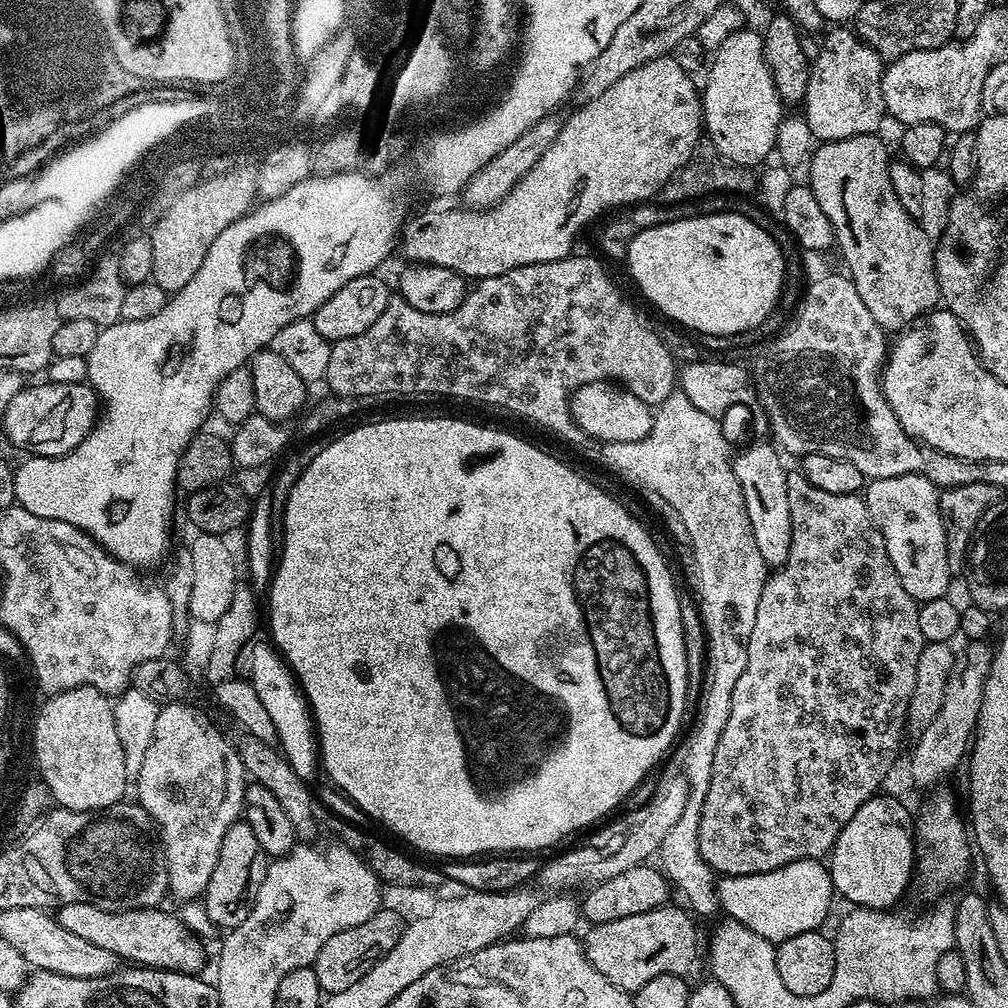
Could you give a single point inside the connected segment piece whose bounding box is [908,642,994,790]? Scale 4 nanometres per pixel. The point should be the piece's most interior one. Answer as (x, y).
(946, 739)

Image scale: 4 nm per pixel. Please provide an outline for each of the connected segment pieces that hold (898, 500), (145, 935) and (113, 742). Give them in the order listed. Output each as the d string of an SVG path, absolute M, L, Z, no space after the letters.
M902 474L871 481L862 495L876 529L886 542L890 562L894 562L894 570L898 570L898 578L902 578L906 594L918 602L945 599L949 595L948 579L953 579L954 574L948 565L940 492L936 485L918 474Z
M70 902L63 904L55 913L56 920L78 938L110 950L121 961L132 966L163 968L169 972L199 973L204 964L204 948L201 937L192 932L174 911L164 912L163 907L139 908L125 912L102 910L90 906L90 902Z
M78 686L78 691L69 692L53 700L40 717L37 729L39 757L34 762L40 767L39 779L48 788L51 799L61 808L75 812L101 812L125 799L130 777L126 770L126 758L122 754L122 742L118 742L118 726L114 726L114 704L109 697L90 686Z

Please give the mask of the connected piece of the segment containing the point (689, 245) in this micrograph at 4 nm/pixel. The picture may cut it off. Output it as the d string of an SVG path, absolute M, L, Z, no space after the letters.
M710 213L708 216L686 217L684 220L670 221L652 227L644 226L640 230L641 232L632 241L628 240L626 244L628 272L632 275L633 282L640 287L641 294L654 307L660 308L661 314L669 316L674 323L681 324L684 328L693 328L696 334L728 336L758 327L759 323L776 309L780 301L780 292L784 288L783 255L775 244L774 238L766 230L762 230L761 226L756 226L750 219L740 216L738 213Z

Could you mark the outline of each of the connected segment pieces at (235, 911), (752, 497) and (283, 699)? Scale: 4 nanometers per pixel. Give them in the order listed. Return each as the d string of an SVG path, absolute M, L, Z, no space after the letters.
M237 822L226 830L217 866L202 895L203 908L217 929L231 930L246 922L256 900L258 886L262 886L262 878L266 878L269 863L270 857L262 850L254 830L250 830L248 824Z
M771 443L768 444L752 444L745 452L740 452L737 456L735 453L732 469L738 478L738 486L742 486L742 498L746 514L750 518L750 530L754 530L758 554L762 554L765 569L775 570L782 567L786 558L790 558L792 523L790 498L786 498L788 472L780 461L781 453Z
M267 639L259 640L249 644L246 649L247 679L251 680L254 694L258 694L262 706L266 706L270 719L274 721L279 751L284 753L301 780L312 782L316 768L318 772L318 737L308 701L284 657Z

